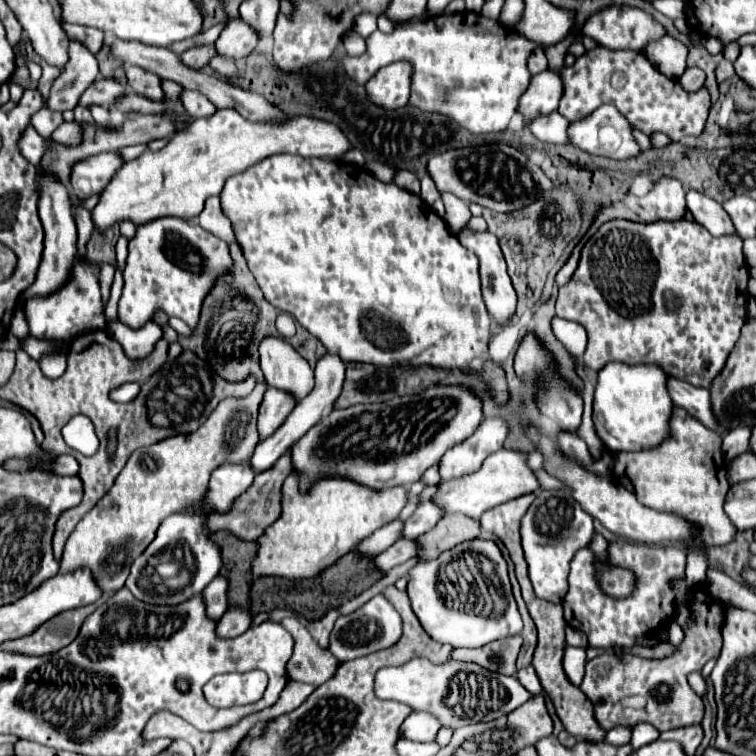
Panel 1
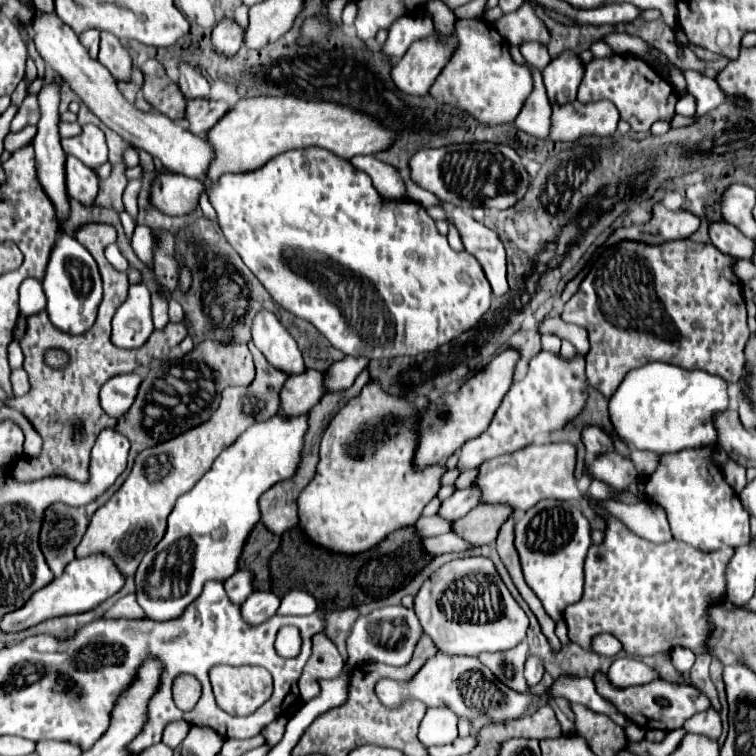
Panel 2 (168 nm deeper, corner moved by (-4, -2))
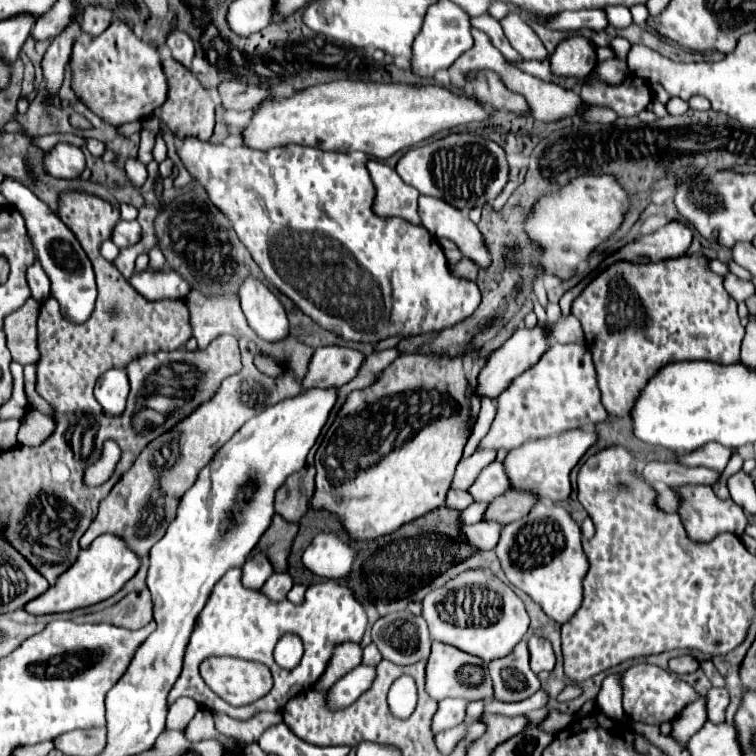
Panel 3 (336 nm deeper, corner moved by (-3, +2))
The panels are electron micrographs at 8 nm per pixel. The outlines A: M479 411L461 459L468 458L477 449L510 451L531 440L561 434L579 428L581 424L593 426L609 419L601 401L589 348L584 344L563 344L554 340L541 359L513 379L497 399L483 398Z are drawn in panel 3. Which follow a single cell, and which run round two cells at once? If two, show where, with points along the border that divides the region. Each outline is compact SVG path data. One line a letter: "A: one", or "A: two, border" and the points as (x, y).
A: two, border (495, 400), (496, 414), (489, 429), (478, 442), (477, 448)

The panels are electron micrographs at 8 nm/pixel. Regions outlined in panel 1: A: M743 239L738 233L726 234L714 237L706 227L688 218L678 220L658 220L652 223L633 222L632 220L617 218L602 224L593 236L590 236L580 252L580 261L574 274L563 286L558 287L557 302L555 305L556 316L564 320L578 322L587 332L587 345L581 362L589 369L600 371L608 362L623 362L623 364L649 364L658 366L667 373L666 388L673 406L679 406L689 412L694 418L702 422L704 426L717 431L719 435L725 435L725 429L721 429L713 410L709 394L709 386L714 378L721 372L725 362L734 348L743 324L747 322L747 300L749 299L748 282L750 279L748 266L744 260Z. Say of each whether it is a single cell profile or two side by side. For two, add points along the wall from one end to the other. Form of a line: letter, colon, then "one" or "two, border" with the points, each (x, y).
A: two, border (667, 375), (673, 375), (691, 384), (708, 389)

